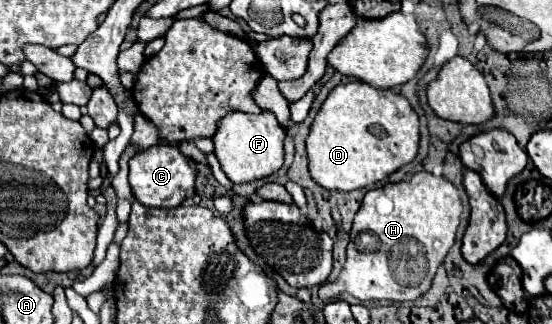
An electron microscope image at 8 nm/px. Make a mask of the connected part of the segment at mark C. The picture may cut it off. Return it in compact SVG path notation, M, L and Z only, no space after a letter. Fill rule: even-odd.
M155 144L129 160L129 184L135 200L145 206L177 208L185 200L187 192L191 192L195 186L195 168L191 166L191 160L179 152L177 146Z

